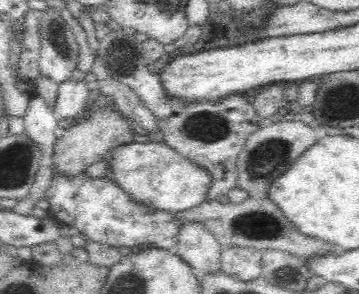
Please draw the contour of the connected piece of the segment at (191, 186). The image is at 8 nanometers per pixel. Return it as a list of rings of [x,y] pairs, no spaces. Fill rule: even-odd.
[[[162,140],[132,142],[114,150],[106,158],[111,160],[109,175],[112,178],[117,179],[135,198],[145,199],[162,210],[180,213],[196,208],[208,200],[213,188],[213,175],[209,168]]]

